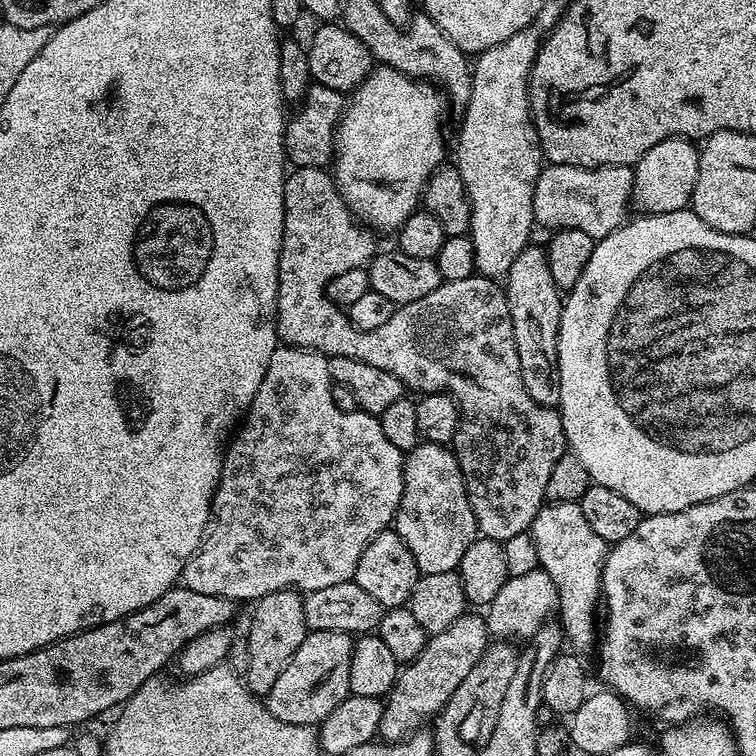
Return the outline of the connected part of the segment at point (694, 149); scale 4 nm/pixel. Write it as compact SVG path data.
M671 136L668 140L658 142L650 150L646 150L637 164L632 168L634 186L632 187L632 204L640 207L644 214L657 212L677 212L688 208L694 194L694 182L698 182L698 162L700 148L691 139L682 136Z

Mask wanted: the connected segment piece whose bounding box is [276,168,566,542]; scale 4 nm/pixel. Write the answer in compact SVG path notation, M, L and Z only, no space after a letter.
M296 168L287 173L284 181L284 233L282 234L282 250L280 251L280 261L278 262L278 310L276 311L276 335L285 345L293 348L309 348L315 352L321 352L323 356L341 356L342 358L358 358L358 362L367 362L370 366L378 366L378 370L387 370L394 374L404 384L405 389L416 391L416 394L427 394L430 392L449 393L456 405L460 407L460 428L454 434L451 447L454 449L460 469L464 475L464 485L470 498L470 506L474 510L476 519L476 531L485 540L503 541L506 538L514 538L514 534L522 534L529 531L534 522L534 518L540 513L541 508L546 503L546 484L553 473L554 466L558 460L566 453L566 441L564 438L564 419L560 417L559 411L555 407L547 404L536 404L534 398L526 392L526 386L522 382L522 370L518 362L518 346L514 346L514 326L510 318L510 306L508 304L508 294L503 287L500 288L495 279L479 274L474 274L470 278L461 280L443 281L437 290L431 294L426 294L423 298L418 298L415 302L401 304L397 307L390 322L386 322L380 329L365 332L363 328L357 326L348 319L348 313L339 304L331 300L325 292L328 283L340 274L345 274L348 270L363 268L371 261L377 251L377 237L365 225L361 224L352 212L348 209L348 203L340 196L340 191L336 188L335 179L325 169L322 168Z

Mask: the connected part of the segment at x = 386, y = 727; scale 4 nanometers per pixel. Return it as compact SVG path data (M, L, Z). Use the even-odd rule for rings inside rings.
M465 612L447 630L433 633L418 658L405 665L397 675L396 685L384 703L379 735L385 741L395 742L417 731L428 718L435 717L459 683L470 674L489 643L487 619L481 613Z

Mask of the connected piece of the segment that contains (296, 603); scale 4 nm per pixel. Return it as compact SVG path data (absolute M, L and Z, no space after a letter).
M283 588L282 591L264 595L262 599L255 601L253 608L246 633L250 646L250 670L244 673L244 681L253 693L265 696L305 640L309 628L306 626L303 595L295 589Z

